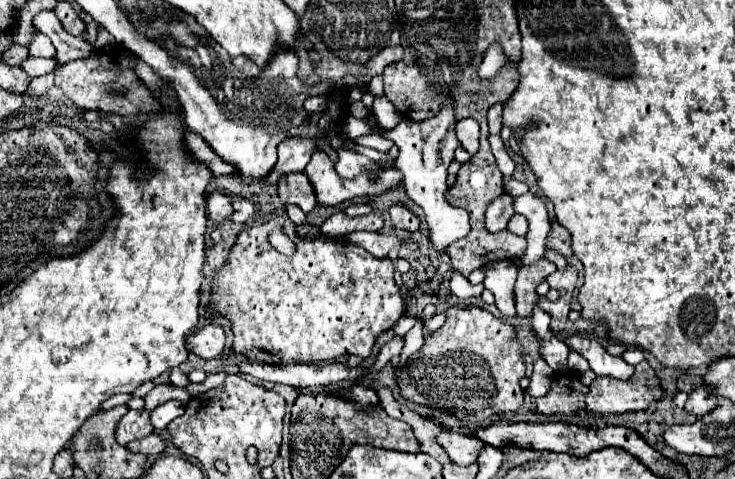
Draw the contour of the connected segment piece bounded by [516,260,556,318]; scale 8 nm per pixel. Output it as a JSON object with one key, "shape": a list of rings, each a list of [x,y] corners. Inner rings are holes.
{"shape":[[[540,260],[540,262],[536,262],[536,266],[520,268],[518,280],[516,280],[516,310],[518,310],[520,318],[530,318],[532,316],[532,310],[538,304],[536,288],[554,270],[556,270],[556,266],[548,260]]]}

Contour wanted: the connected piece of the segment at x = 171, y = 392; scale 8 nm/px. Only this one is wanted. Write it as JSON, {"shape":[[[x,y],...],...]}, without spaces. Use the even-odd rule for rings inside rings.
{"shape":[[[160,384],[160,386],[154,386],[154,390],[144,398],[146,400],[144,408],[152,410],[166,400],[180,400],[182,404],[188,404],[190,398],[192,398],[190,392],[186,392],[184,388],[178,388],[178,386],[172,386],[172,384]]]}

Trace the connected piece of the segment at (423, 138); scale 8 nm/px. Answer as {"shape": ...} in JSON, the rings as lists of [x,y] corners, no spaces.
{"shape":[[[444,102],[440,114],[434,118],[428,118],[424,122],[402,120],[396,128],[382,132],[382,130],[379,131],[370,126],[363,119],[348,116],[344,120],[342,128],[349,140],[362,135],[377,133],[392,140],[400,148],[400,154],[396,158],[396,168],[404,174],[402,186],[406,190],[406,196],[424,210],[426,224],[428,224],[428,238],[438,252],[444,252],[452,242],[464,238],[470,232],[468,212],[452,206],[446,200],[448,164],[454,158],[454,150],[460,146],[460,142],[454,134],[454,124],[456,124],[456,120],[454,120],[454,112],[452,112],[452,102]]]}

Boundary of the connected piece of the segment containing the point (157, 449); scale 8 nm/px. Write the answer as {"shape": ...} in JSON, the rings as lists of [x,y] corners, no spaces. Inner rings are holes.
{"shape":[[[152,432],[152,434],[148,434],[146,438],[140,438],[140,440],[132,440],[130,444],[128,444],[128,450],[132,450],[132,452],[140,452],[140,454],[146,454],[146,456],[156,456],[156,454],[162,454],[164,452],[164,440],[162,440],[162,436],[160,434],[156,434],[156,432]]]}

